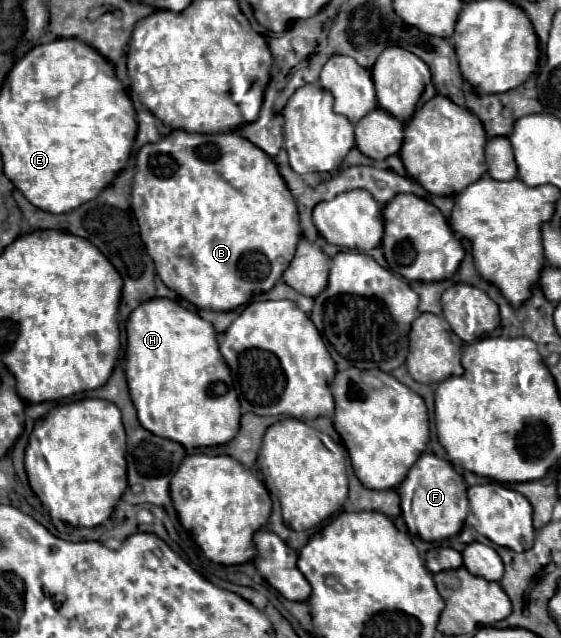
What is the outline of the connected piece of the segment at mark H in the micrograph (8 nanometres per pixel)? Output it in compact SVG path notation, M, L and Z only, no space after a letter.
M153 298L139 304L139 308L129 314L125 330L125 378L141 426L155 436L163 436L183 444L187 450L231 442L239 430L241 412L231 380L231 370L227 368L227 362L219 352L213 326L199 314L181 308L169 298Z

